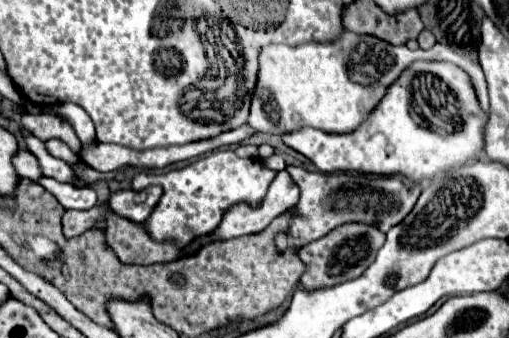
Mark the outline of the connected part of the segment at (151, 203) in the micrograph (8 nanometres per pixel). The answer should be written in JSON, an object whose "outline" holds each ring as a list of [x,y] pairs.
{"outline":[[[151,185],[151,187],[143,189],[143,191],[119,189],[119,191],[111,193],[109,205],[121,217],[127,217],[131,221],[143,223],[151,215],[151,211],[157,205],[159,197],[161,197],[161,187],[157,187],[157,185]]]}

